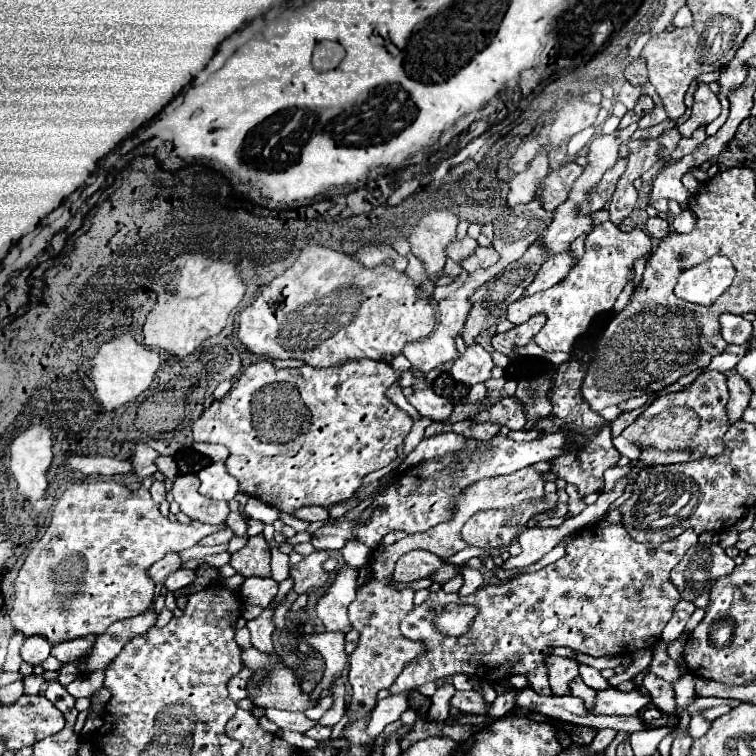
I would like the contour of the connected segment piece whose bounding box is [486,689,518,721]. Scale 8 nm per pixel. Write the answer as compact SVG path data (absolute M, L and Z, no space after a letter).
M510 689L510 691L506 691L506 693L502 693L502 695L498 695L496 697L496 701L492 703L492 707L488 709L488 719L492 721L492 719L500 719L500 717L504 717L508 711L512 711L514 709L514 697L516 697L516 689Z

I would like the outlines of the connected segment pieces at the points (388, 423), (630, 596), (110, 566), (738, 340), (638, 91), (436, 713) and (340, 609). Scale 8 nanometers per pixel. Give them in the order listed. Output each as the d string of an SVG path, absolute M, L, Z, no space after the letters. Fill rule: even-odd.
M268 359L258 361L248 365L232 383L232 389L204 409L192 423L192 439L228 447L230 455L226 459L226 469L238 479L240 491L278 511L290 515L300 507L316 503L328 503L320 507L330 507L350 499L368 473L396 459L396 447L404 441L414 423L408 413L400 411L384 397L384 391L392 383L398 383L400 375L408 375L408 387L412 387L412 371L398 373L386 361L354 359L326 369L310 365L300 369L276 369Z
M606 519L580 529L566 545L566 555L556 563L544 567L538 573L520 573L506 583L482 585L472 595L460 597L458 593L430 593L422 605L416 605L400 623L400 629L408 639L420 641L426 645L426 653L418 655L404 671L398 675L396 683L390 687L390 693L404 693L418 689L428 681L446 679L458 673L476 675L482 681L496 683L500 679L508 679L512 675L524 675L530 687L540 695L550 695L548 673L546 673L546 657L550 655L550 647L572 647L578 653L586 653L592 657L612 657L612 655L632 655L638 649L652 647L654 641L660 639L662 629L672 617L674 605L680 601L676 587L668 583L668 575L672 567L684 557L684 553L698 543L698 535L688 529L680 537L670 539L662 545L638 543L634 541L622 523L608 523ZM446 603L470 603L476 605L480 615L476 623L472 623L468 635L448 639L444 635L436 635L432 631L432 619L436 611Z
M90 481L70 485L58 499L52 511L52 521L40 541L30 549L18 577L14 581L14 609L10 613L12 623L26 637L42 635L50 645L78 639L84 635L100 635L114 621L128 619L130 615L138 615L146 611L154 601L154 581L148 575L148 569L162 559L166 553L180 553L192 545L196 545L202 537L224 529L222 525L208 525L200 521L192 521L182 525L178 521L170 521L162 517L158 505L152 501L148 489L140 487L138 491L128 491L124 485L116 481Z
M724 313L724 315L720 315L720 335L724 337L726 343L744 345L752 337L752 323L746 321L744 317Z
M624 83L620 93L618 93L618 101L622 101L628 109L634 109L640 95L642 95L642 87L634 87L630 83Z
M444 683L432 697L432 705L426 713L426 717L418 717L418 721L414 723L412 733L408 733L402 741L400 741L401 754L408 749L408 745L412 745L412 741L420 741L422 737L450 737L457 743L467 741L473 735L473 728L470 725L465 725L465 729L454 729L452 726L446 725L448 719L448 699L456 689L448 683Z
M342 565L338 575L328 587L328 593L318 601L316 615L322 621L324 631L348 633L352 629L348 621L348 605L356 599L358 569Z

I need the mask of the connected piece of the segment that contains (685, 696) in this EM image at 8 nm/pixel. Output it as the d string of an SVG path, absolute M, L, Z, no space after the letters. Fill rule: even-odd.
M690 673L682 675L678 679L678 683L674 683L674 691L676 691L676 704L678 706L684 706L687 704L687 701L696 699L696 693L694 693L694 677Z

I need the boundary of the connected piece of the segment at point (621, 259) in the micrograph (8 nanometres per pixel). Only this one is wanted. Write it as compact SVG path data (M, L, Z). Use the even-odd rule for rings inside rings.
M610 221L598 225L592 233L586 237L586 253L582 259L572 267L566 279L550 287L548 291L536 293L536 295L524 295L508 305L506 319L514 325L520 325L528 321L536 313L544 313L548 317L546 325L540 329L540 333L534 337L536 345L544 351L570 351L576 337L582 335L592 319L604 311L610 311L614 307L614 301L622 287L628 281L628 273L632 269L632 263L646 253L650 253L652 241L646 231L634 229L630 233L620 231Z

